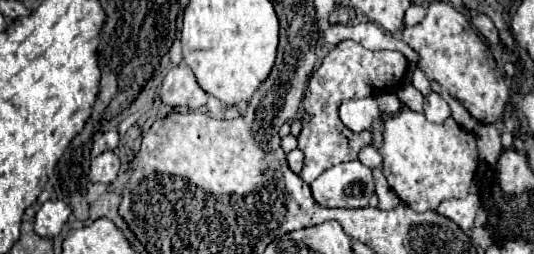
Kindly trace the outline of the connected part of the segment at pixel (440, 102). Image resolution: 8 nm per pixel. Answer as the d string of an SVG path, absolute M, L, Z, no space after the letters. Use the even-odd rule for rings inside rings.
M431 92L425 98L425 116L427 116L429 122L435 122L435 124L441 124L451 116L447 102L437 92Z

